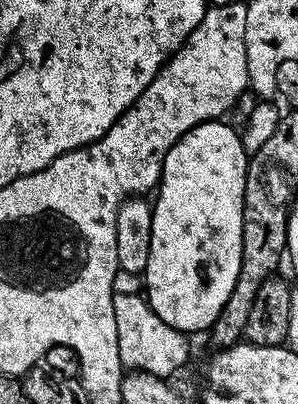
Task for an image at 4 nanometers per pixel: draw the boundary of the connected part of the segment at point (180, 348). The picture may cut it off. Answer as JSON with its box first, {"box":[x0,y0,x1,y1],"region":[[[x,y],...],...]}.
{"box":[115,294,189,379],"region":[[[141,294],[135,296],[116,295],[115,320],[119,332],[119,360],[126,371],[147,370],[156,378],[168,379],[172,370],[177,370],[181,362],[189,358],[188,337],[182,331],[172,330],[149,307],[148,301]]]}

